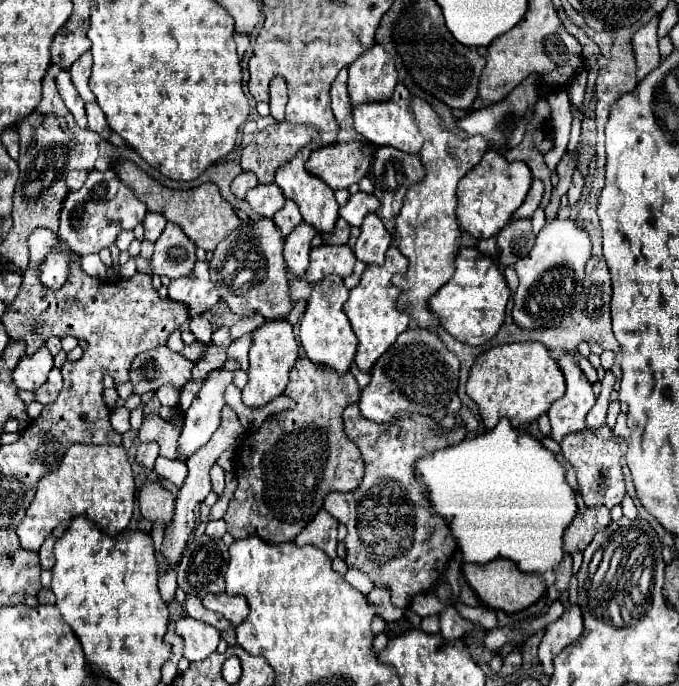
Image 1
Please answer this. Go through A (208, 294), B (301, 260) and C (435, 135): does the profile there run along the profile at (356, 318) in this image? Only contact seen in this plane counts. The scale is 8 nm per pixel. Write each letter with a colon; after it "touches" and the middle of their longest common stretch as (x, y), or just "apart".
A: apart
B: apart
C: touches (396, 287)

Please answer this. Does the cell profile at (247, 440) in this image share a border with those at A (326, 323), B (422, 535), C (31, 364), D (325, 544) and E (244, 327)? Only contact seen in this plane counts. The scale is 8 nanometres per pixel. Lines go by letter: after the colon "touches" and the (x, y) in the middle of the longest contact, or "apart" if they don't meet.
A: touches (325, 365)
B: touches (359, 453)
C: apart
D: touches (307, 524)
E: apart

